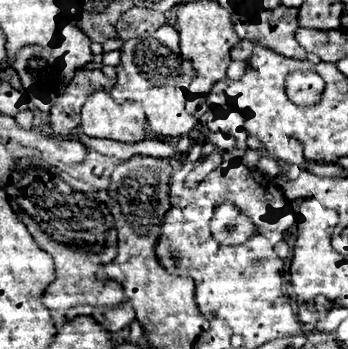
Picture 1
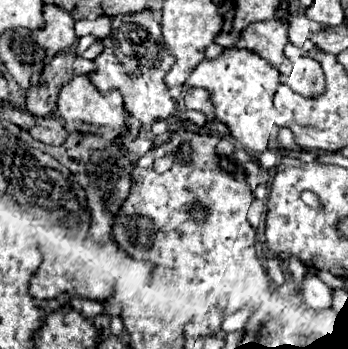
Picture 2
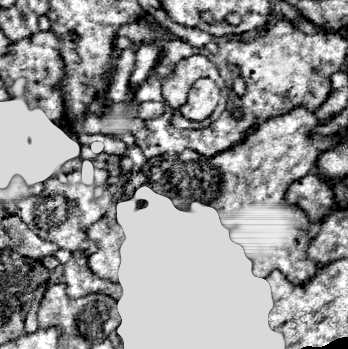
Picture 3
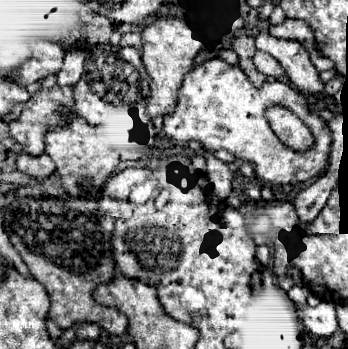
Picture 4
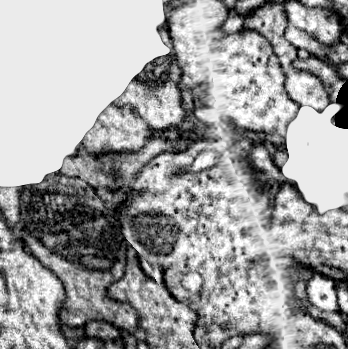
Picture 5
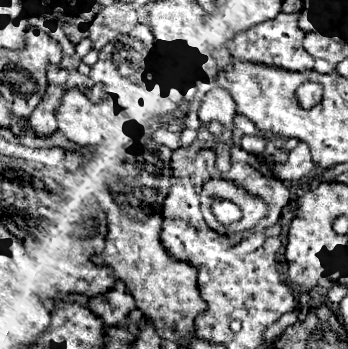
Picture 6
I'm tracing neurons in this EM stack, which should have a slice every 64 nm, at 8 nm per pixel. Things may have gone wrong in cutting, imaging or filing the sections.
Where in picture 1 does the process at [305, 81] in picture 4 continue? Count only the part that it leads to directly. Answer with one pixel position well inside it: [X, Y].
[317, 12]

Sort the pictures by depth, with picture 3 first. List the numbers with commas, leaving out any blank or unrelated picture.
3, 6, 1, 2, 5, 4

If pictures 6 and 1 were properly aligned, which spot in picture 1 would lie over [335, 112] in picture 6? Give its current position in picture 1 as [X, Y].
[331, 105]

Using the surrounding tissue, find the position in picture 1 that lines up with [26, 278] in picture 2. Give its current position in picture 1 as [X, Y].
[46, 297]

